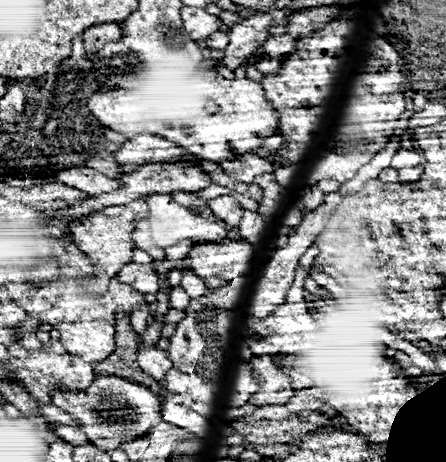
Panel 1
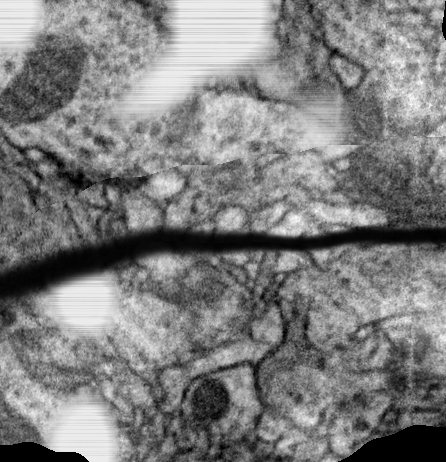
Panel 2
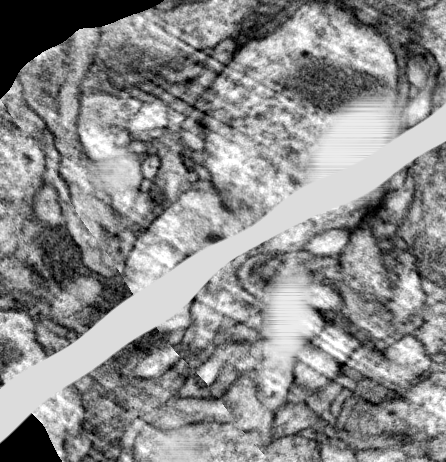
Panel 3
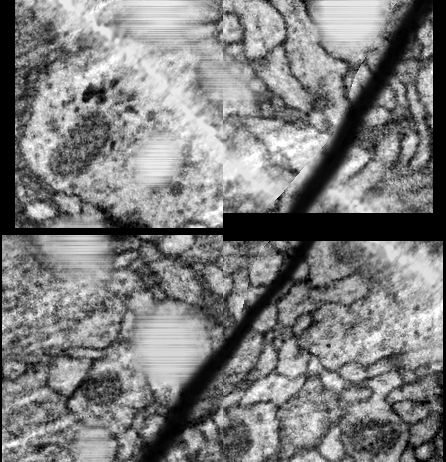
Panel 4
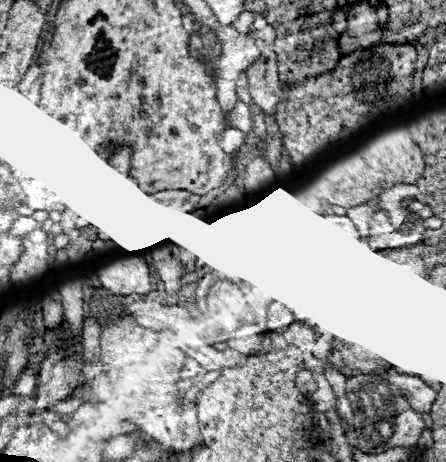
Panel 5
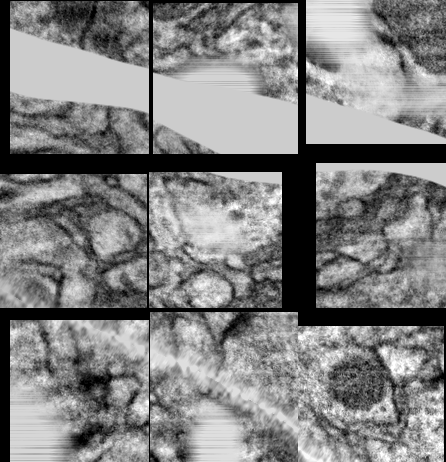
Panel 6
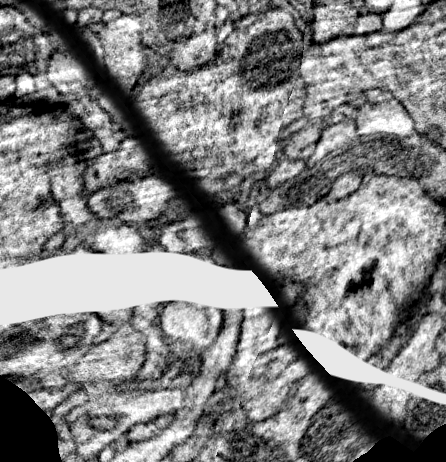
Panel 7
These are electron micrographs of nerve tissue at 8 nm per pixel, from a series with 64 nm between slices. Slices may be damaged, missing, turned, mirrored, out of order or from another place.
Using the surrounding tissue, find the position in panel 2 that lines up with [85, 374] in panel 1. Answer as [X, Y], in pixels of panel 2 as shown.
[329, 363]

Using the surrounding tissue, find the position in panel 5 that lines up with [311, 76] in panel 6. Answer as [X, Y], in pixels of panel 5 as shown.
[125, 77]

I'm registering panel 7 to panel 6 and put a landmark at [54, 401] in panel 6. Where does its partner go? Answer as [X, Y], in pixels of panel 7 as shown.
[40, 158]

